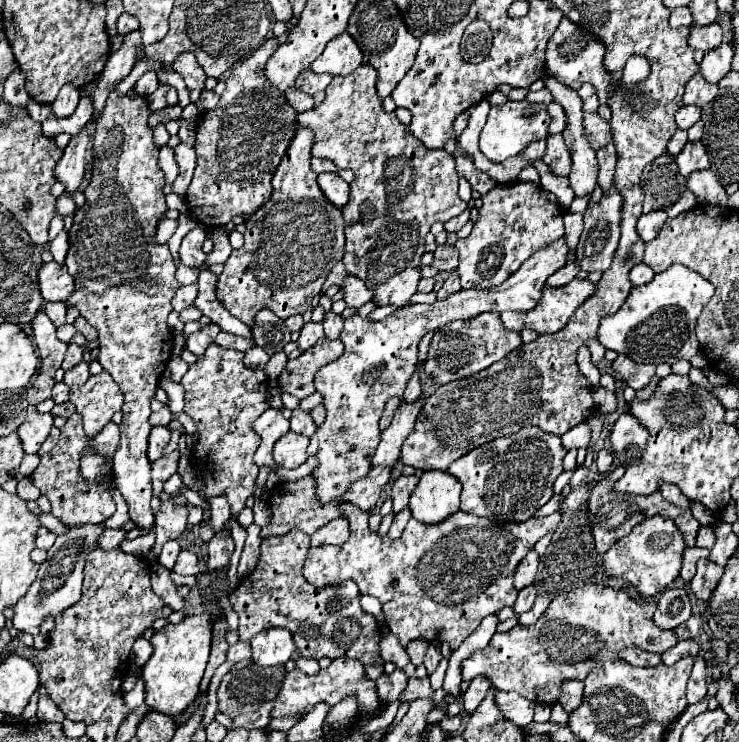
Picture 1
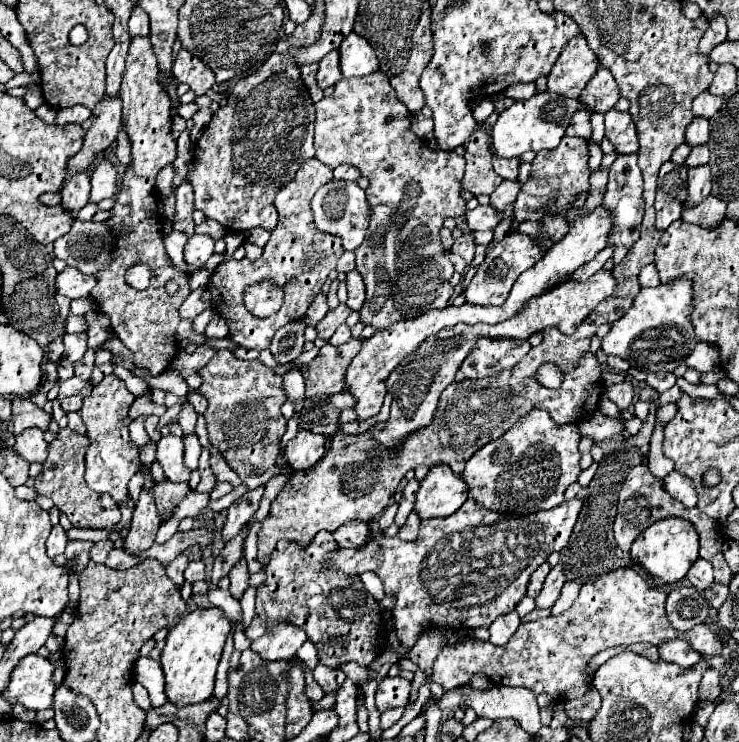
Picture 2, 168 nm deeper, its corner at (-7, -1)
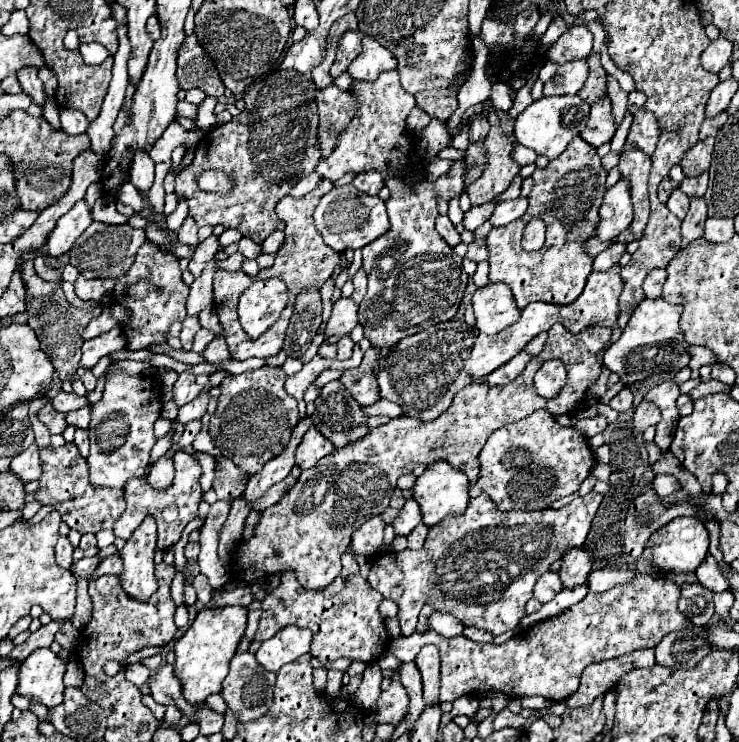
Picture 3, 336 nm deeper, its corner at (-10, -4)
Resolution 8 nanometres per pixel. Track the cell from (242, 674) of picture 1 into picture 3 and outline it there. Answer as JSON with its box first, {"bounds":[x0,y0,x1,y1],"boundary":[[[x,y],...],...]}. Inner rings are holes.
{"bounds":[222,652,276,722],"boundary":[[[250,652],[236,654],[230,662],[230,674],[222,682],[222,698],[228,708],[240,710],[238,720],[248,722],[260,718],[272,706],[272,688],[276,674],[264,670]]]}

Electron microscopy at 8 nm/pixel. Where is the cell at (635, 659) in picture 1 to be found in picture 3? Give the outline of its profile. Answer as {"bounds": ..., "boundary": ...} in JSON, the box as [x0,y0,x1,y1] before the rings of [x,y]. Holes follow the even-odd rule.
{"bounds":[566,650,656,706],"boundary":[[[636,650],[632,654],[620,656],[610,662],[598,662],[584,670],[580,688],[566,700],[566,706],[588,706],[596,696],[604,694],[610,686],[614,686],[624,674],[634,668],[652,668],[656,662],[652,658],[652,650]]]}

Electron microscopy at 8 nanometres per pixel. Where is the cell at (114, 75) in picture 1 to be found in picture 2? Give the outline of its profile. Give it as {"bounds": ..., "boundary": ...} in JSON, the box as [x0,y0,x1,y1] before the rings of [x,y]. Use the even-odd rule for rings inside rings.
{"bounds":[67,95,121,175],"boundary":[[[105,95],[91,115],[91,129],[85,135],[83,147],[67,163],[67,175],[79,173],[91,165],[95,153],[107,149],[121,127],[121,95]]]}

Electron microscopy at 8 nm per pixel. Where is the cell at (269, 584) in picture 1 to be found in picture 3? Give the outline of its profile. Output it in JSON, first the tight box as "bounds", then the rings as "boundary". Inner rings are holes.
{"bounds":[256,552,388,664],"boundary":[[[348,552],[342,558],[342,572],[328,588],[306,590],[296,582],[294,574],[282,574],[282,582],[262,600],[262,618],[256,632],[256,640],[268,640],[282,628],[294,624],[300,628],[310,628],[314,632],[310,654],[322,664],[334,662],[338,658],[376,662],[382,652],[388,650],[388,632],[384,620],[378,612],[378,604],[384,596],[360,576],[360,568],[354,554]]]}

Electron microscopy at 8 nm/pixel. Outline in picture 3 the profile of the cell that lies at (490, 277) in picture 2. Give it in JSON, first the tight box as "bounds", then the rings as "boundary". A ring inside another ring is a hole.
{"bounds":[472,284,520,334],"boundary":[[[488,284],[478,288],[472,296],[472,306],[476,314],[476,326],[484,334],[498,334],[512,326],[520,318],[520,310],[512,298],[512,292],[504,284]]]}

